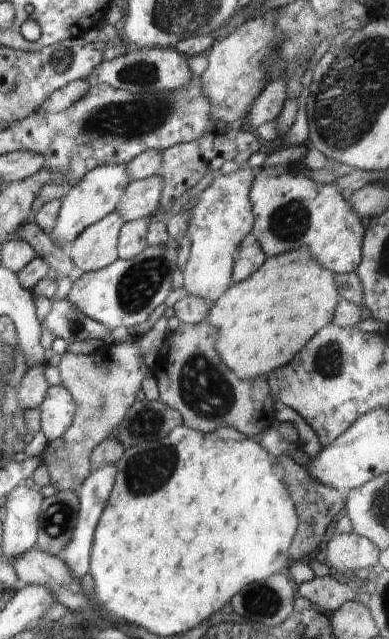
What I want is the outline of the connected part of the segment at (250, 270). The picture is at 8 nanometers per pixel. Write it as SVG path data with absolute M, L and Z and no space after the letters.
M250 232L242 240L237 250L234 267L232 268L232 279L238 283L249 278L267 258L266 252L262 249L257 237Z

